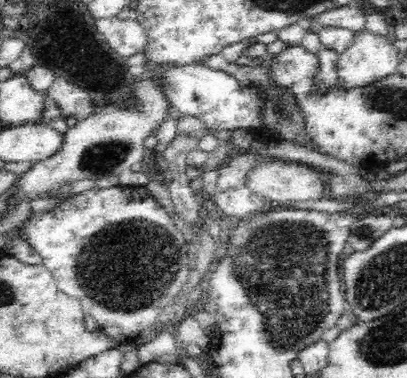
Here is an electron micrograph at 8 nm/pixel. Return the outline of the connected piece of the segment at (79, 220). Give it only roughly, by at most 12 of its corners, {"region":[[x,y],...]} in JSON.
{"region":[[144,186],[21,224],[97,330],[136,340],[192,248]]}

